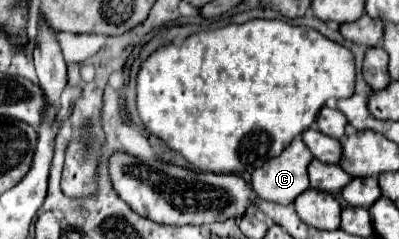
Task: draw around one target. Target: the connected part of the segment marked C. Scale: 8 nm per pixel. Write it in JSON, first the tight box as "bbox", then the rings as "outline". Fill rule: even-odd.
{"bbox":[252,138,314,206],"outline":[[[294,138],[292,144],[252,174],[252,188],[258,198],[276,202],[282,206],[292,204],[304,190],[310,188],[306,166],[314,160],[302,138]]]}

